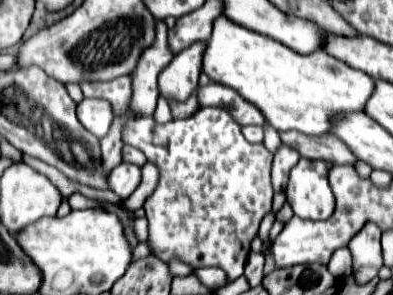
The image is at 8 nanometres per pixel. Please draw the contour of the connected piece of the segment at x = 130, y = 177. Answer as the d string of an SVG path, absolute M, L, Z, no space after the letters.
M121 163L109 173L109 189L119 195L121 199L127 199L139 185L141 181L141 169L131 163Z

